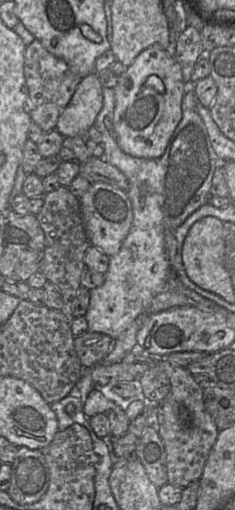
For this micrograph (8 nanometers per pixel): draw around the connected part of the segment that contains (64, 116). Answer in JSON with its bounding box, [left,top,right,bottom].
[55,73,103,137]

